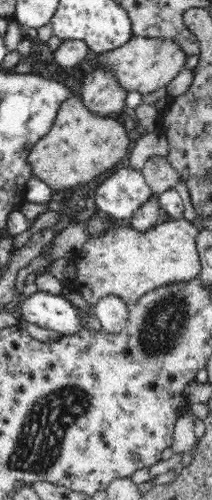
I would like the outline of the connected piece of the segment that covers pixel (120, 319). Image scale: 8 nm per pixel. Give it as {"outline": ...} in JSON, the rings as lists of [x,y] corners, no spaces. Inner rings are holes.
{"outline":[[[109,295],[96,302],[93,313],[101,327],[109,334],[115,334],[127,326],[129,307],[118,296]]]}

